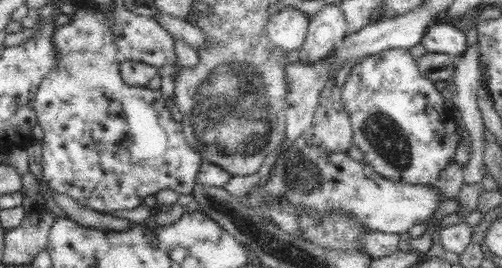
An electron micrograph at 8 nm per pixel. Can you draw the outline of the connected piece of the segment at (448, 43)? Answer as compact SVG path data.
M446 21L436 22L422 32L420 43L427 53L444 53L458 59L466 50L466 36Z

